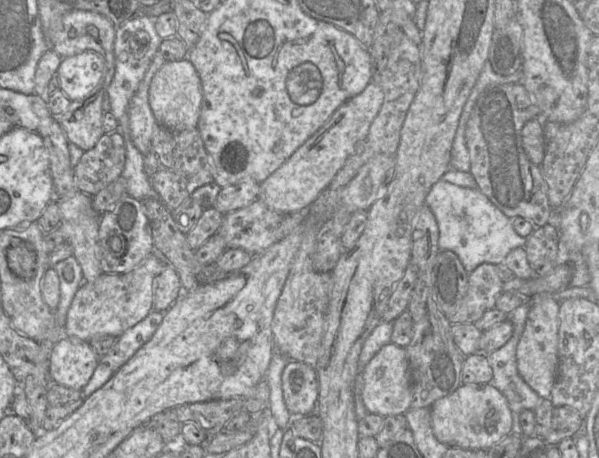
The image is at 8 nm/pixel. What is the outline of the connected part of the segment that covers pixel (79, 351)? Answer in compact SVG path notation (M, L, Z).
M62 336L51 352L50 383L82 390L90 381L98 363L99 359L90 342Z

